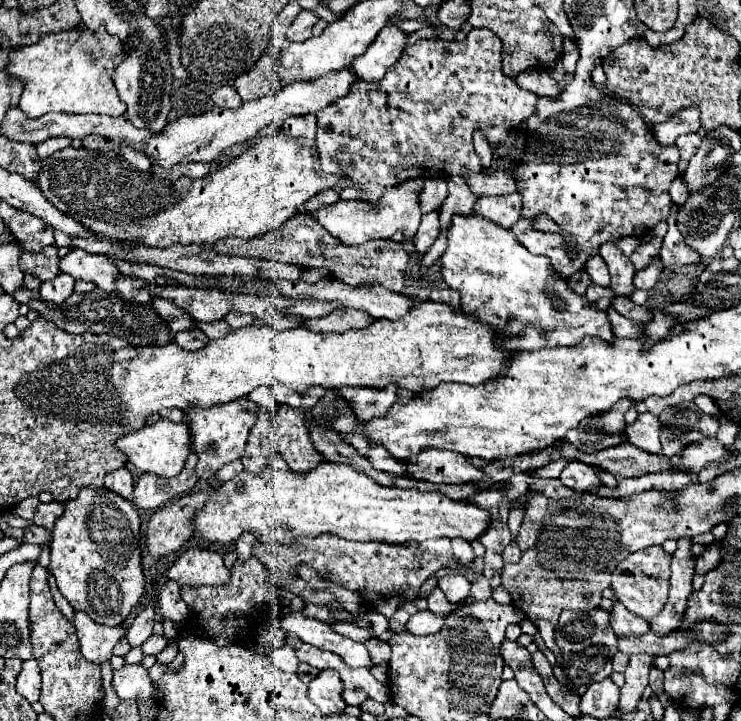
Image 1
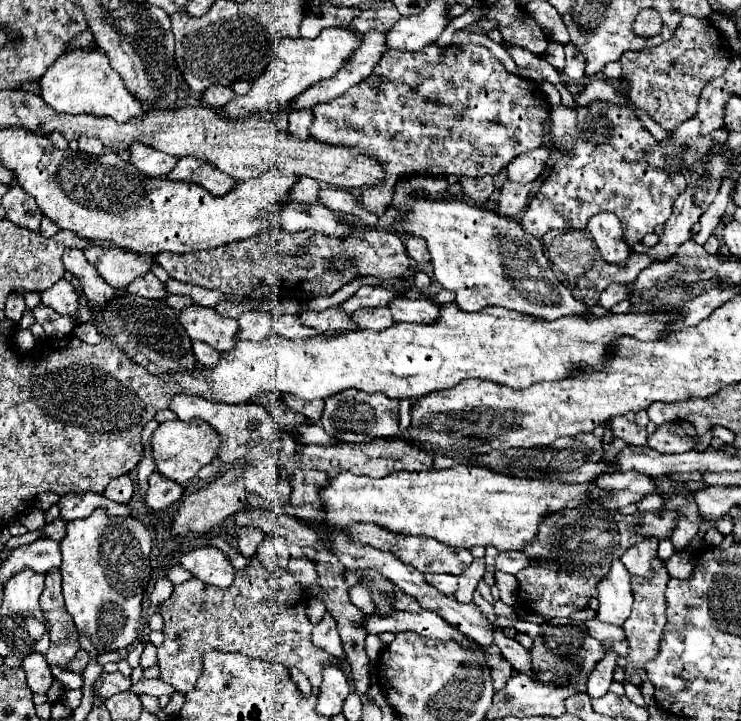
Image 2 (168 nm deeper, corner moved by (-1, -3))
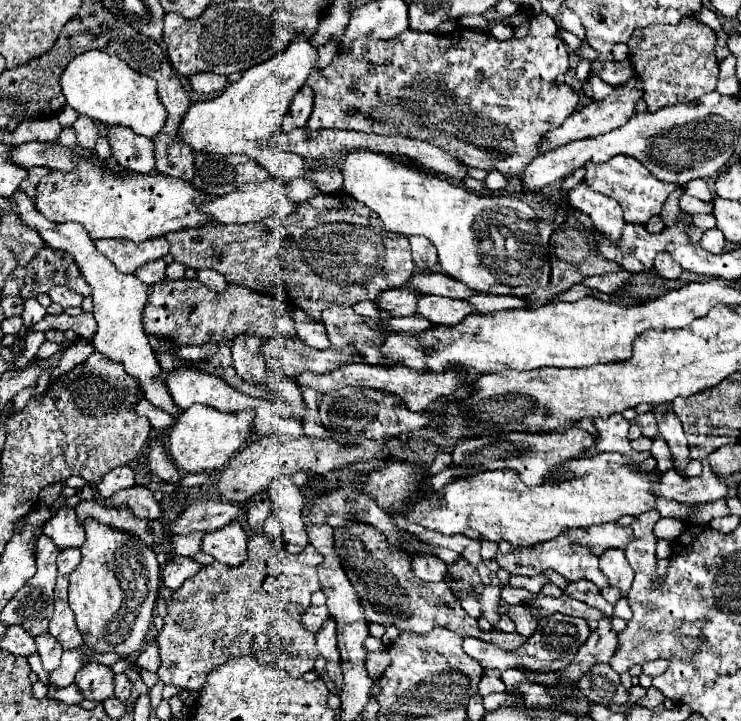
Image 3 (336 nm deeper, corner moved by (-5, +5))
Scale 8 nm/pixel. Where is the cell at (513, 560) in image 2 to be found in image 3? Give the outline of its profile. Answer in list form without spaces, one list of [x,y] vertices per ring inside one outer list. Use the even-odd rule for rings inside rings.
[[[558,536],[558,540],[548,540],[546,544],[534,544],[530,548],[512,548],[510,544],[498,544],[498,558],[496,560],[498,560],[498,566],[510,574],[536,576],[536,574],[544,572],[546,568],[550,568],[550,570],[556,570],[558,574],[562,574],[564,578],[568,578],[570,582],[586,578],[586,580],[594,582],[598,588],[608,586],[606,576],[598,568],[598,558],[586,546],[574,544],[568,536]]]

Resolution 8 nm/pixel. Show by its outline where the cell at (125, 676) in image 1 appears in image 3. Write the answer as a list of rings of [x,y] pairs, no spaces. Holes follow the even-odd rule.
[[[88,662],[76,676],[74,684],[86,700],[104,702],[114,694],[114,672],[98,662]]]

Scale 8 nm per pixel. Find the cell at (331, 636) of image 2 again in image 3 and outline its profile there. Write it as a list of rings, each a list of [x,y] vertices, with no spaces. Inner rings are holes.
[[[310,606],[308,610],[306,610],[306,614],[302,616],[302,622],[304,622],[304,626],[310,630],[310,632],[320,632],[320,628],[322,628],[322,624],[328,620],[328,608],[326,606]]]

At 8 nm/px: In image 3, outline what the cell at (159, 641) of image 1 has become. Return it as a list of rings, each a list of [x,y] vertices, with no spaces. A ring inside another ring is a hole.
[[[156,642],[148,644],[148,646],[140,652],[136,664],[142,666],[142,668],[146,668],[146,670],[152,670],[152,672],[158,670],[158,666],[160,666],[160,656],[158,656],[158,646],[156,646]]]

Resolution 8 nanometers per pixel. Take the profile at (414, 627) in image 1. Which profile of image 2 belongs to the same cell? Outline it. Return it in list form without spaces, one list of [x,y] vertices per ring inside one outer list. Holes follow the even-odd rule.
[[[474,558],[470,568],[466,568],[460,576],[458,576],[458,590],[456,590],[456,600],[466,604],[472,600],[472,594],[478,586],[478,582],[482,580],[484,574],[484,560],[482,558]]]

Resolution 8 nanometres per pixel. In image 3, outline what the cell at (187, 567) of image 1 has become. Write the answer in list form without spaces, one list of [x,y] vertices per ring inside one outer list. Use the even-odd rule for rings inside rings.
[[[230,522],[228,526],[206,532],[202,540],[202,552],[210,554],[216,562],[224,566],[242,566],[248,558],[248,536],[238,522]]]

